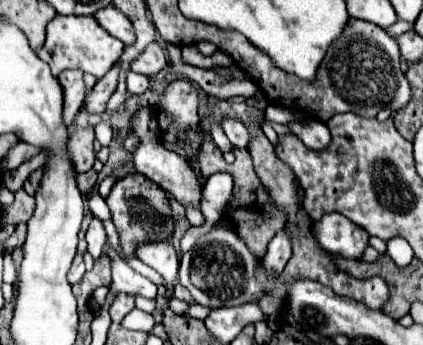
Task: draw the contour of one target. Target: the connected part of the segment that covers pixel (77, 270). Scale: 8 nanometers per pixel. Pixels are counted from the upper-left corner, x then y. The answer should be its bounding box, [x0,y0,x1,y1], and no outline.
[67,241,87,284]

